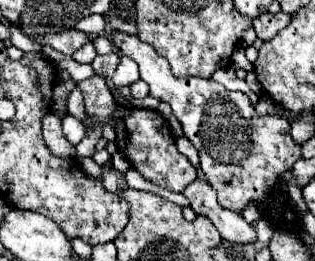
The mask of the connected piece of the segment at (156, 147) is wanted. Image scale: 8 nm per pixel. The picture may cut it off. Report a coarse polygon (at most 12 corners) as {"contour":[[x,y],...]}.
{"contour":[[100,76],[80,82],[86,116],[116,130],[148,182],[182,192],[198,170],[158,110],[124,108]]}

